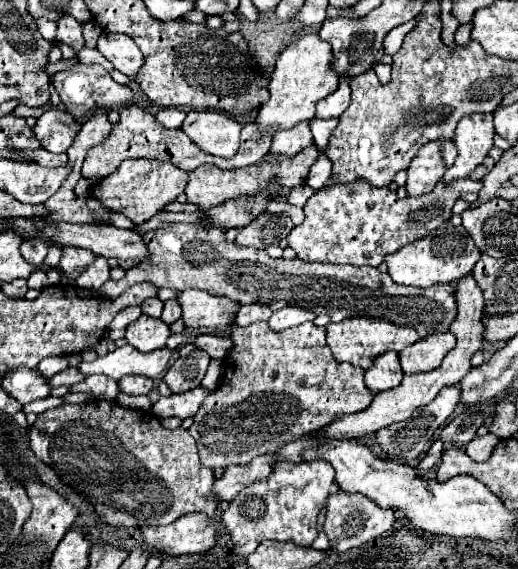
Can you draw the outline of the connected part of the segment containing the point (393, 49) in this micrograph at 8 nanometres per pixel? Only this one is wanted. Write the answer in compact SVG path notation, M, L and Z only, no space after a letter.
M414 20L408 22L408 24L396 26L394 30L390 30L390 32L386 34L386 38L384 38L384 54L394 56L394 54L400 50L402 40L404 40L404 36L408 34L408 30L412 30L412 26L414 26Z

